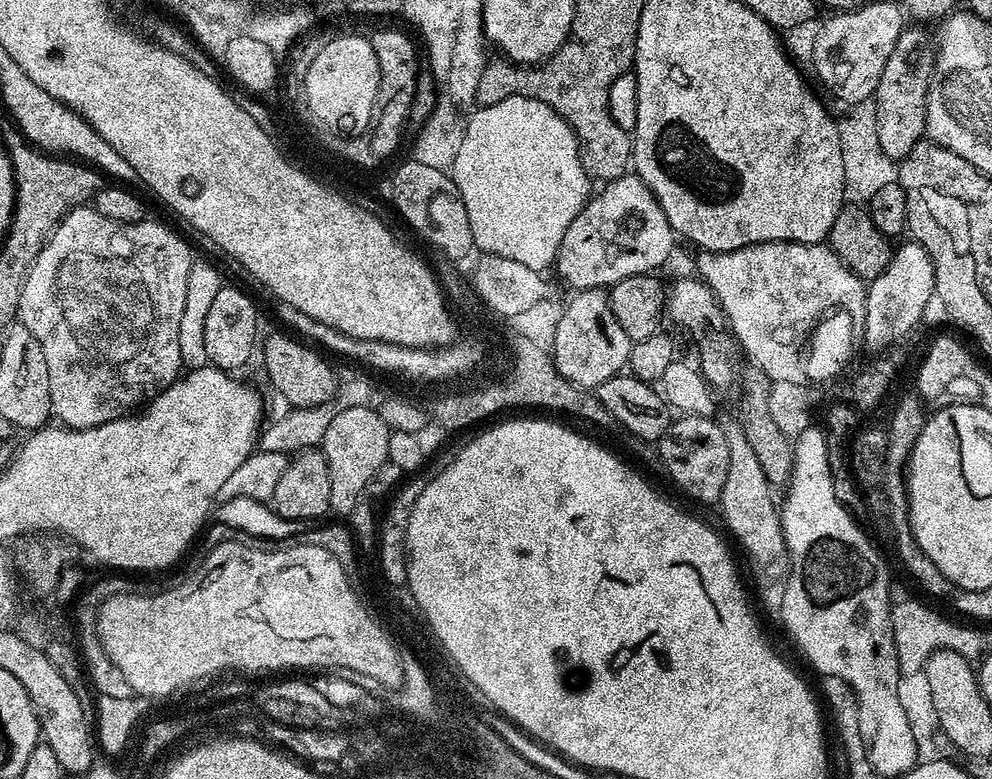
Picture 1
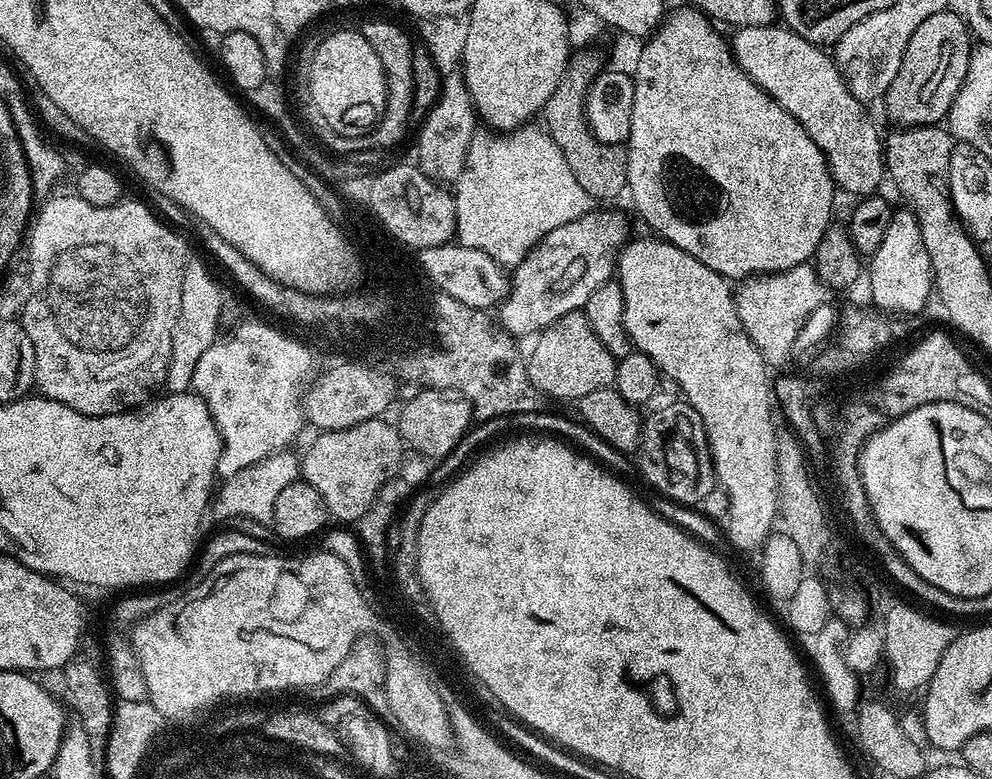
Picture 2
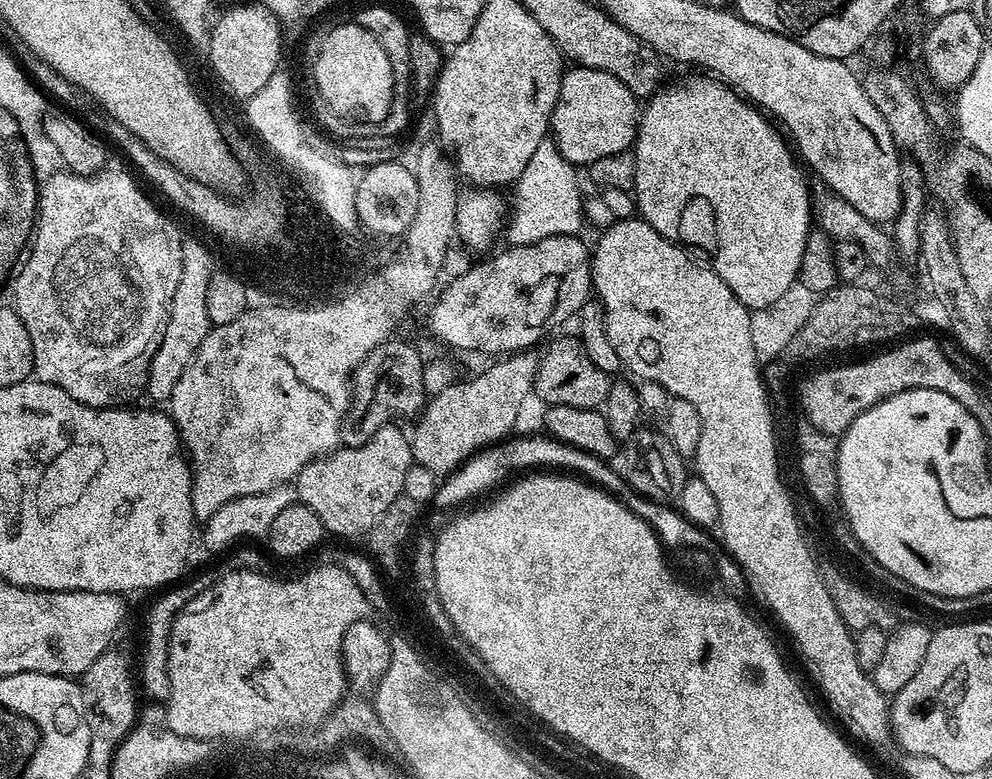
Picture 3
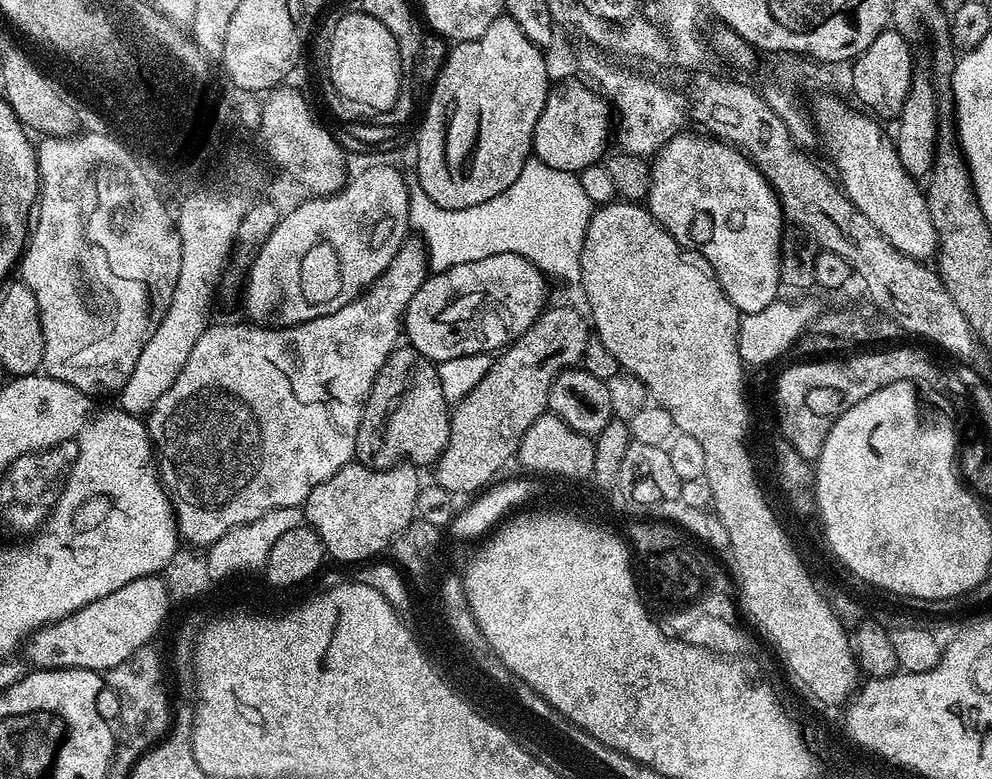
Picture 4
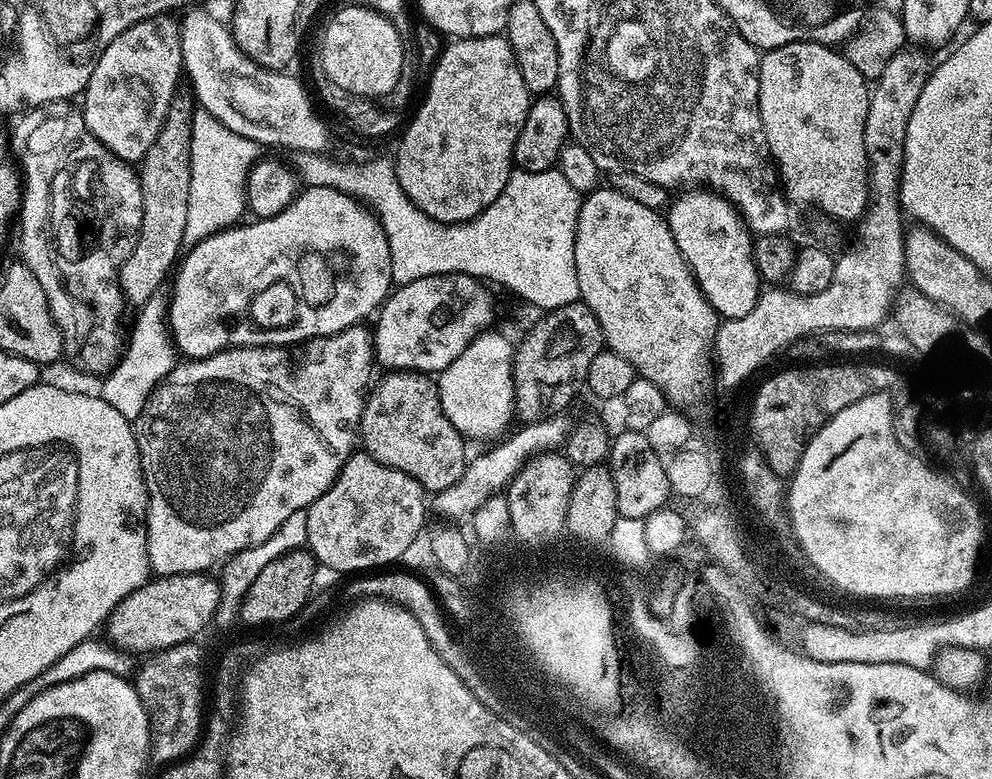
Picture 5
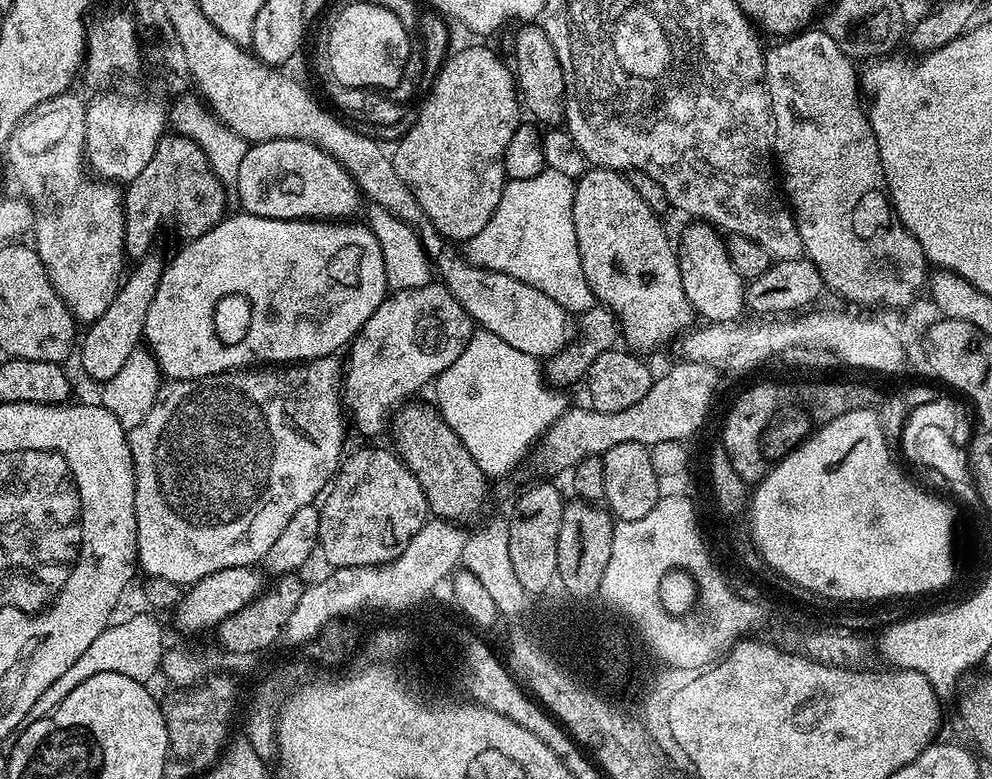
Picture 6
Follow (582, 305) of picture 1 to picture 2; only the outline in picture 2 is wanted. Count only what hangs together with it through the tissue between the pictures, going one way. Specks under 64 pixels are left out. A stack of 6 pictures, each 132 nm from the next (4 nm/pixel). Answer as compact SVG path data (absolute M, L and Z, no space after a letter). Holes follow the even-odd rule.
M583 311L567 312L535 337L532 357L527 357L528 382L536 392L556 400L575 402L582 394L616 383L617 358L602 344Z

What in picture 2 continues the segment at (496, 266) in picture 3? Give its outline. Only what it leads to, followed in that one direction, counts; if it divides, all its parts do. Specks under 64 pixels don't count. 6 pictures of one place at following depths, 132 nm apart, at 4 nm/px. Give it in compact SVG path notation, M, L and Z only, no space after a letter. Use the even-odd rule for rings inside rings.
M593 210L574 222L566 222L566 226L558 226L558 230L550 230L550 234L542 237L511 273L511 288L508 296L498 305L499 327L513 338L528 335L531 337L549 328L555 320L562 318L567 312L581 311L587 299L590 298L590 294L593 294L594 290L607 280L613 279L620 249L628 243L629 239L629 217L624 217L620 212Z

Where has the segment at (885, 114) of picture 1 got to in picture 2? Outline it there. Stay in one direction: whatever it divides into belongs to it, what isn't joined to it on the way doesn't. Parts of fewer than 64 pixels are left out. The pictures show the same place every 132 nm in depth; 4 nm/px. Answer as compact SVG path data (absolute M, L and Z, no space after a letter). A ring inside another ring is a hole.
M945 10L931 15L911 35L909 45L906 46L905 54L902 56L902 66L899 67L898 74L890 82L889 90L882 99L882 105L888 111L889 118L893 120L893 125L939 125L952 109L954 98L958 98L958 90L962 90L970 66L974 40L970 35L968 21L959 11L952 11Z

